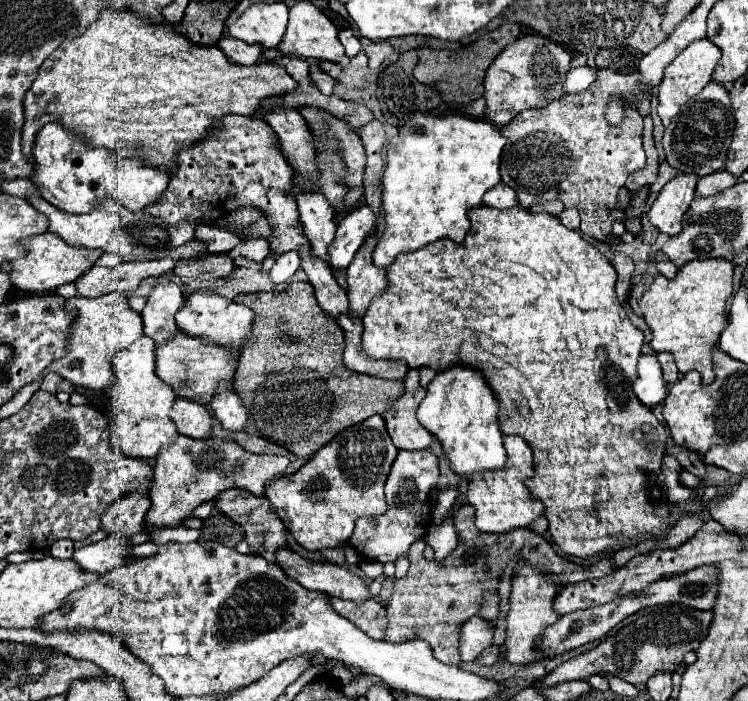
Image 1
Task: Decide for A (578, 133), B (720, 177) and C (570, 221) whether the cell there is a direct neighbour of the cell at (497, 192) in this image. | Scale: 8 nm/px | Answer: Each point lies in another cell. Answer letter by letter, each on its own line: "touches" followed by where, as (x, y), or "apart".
A: touches (511, 189)
B: apart
C: apart

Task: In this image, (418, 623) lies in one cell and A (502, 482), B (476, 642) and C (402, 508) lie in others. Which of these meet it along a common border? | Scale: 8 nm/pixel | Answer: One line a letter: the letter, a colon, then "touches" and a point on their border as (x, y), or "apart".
A: touches (490, 532)
B: touches (459, 634)
C: touches (412, 544)

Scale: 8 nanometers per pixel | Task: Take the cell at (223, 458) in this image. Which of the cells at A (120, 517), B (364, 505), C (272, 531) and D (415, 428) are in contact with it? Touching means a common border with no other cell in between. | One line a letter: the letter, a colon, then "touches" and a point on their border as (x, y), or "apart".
A: touches (147, 512)
B: touches (270, 481)
C: touches (241, 489)
D: apart

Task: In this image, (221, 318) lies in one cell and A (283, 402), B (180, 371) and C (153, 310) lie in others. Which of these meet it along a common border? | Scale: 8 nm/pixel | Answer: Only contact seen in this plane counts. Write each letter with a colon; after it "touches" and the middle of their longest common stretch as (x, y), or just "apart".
A: touches (251, 326)
B: touches (210, 344)
C: touches (177, 314)

